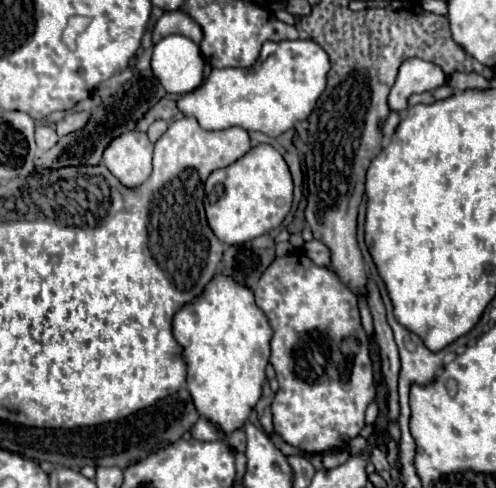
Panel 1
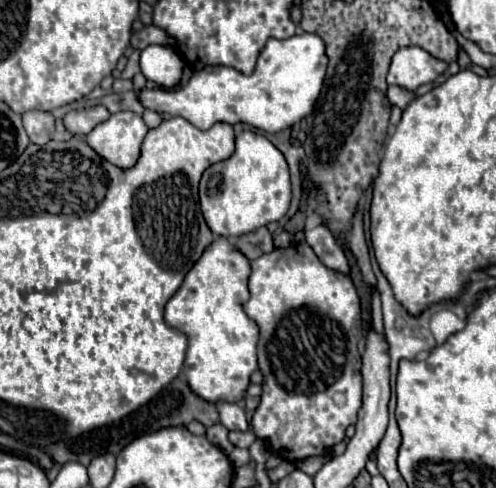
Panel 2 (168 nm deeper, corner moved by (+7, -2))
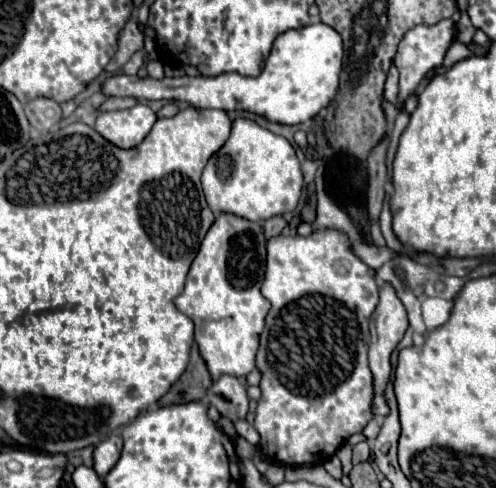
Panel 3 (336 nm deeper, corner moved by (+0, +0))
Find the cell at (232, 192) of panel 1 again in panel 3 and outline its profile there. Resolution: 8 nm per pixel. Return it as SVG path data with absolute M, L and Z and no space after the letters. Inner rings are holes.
M252 120L232 122L228 142L216 152L202 174L204 196L214 214L228 212L258 222L292 212L302 192L302 172L290 142Z

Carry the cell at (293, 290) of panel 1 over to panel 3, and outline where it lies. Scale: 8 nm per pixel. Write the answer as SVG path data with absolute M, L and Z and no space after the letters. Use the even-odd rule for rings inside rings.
M318 228L312 236L302 238L302 236L276 236L268 240L268 254L266 254L266 278L262 282L262 296L272 304L268 316L266 316L266 326L260 334L260 350L256 356L256 366L262 372L262 398L258 400L256 408L256 418L254 418L254 428L260 434L260 450L266 454L270 462L282 462L286 466L302 466L302 464L324 464L352 434L360 432L370 420L370 402L372 402L372 372L368 368L368 320L378 304L378 288L374 282L374 270L368 268L362 260L358 260L352 252L348 252L348 236L330 230L330 228Z

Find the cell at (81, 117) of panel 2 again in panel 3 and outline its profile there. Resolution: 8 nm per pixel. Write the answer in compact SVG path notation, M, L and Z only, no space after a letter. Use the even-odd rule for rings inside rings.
M106 98L102 104L100 104L100 112L110 112L110 110L126 110L126 108L132 108L136 104L134 98Z

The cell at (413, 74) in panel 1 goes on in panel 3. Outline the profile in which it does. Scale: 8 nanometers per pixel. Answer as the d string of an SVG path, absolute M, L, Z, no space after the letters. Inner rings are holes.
M450 18L442 20L434 26L416 26L402 38L402 42L398 46L398 54L394 58L394 66L400 72L400 96L402 98L412 94L414 88L420 84L420 80L432 68L436 68L444 62L444 56L446 56L452 42L454 42L454 22Z

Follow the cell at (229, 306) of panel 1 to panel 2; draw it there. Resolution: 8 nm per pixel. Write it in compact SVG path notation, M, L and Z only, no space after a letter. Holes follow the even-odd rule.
M217 236L165 304L167 324L187 334L189 340L183 376L191 390L209 402L241 400L247 392L251 372L257 370L259 328L243 310L243 302L249 298L247 280L251 266L245 254L229 240Z

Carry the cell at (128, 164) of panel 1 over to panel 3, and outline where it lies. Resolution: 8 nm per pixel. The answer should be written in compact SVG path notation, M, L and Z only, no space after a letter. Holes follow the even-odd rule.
M136 104L128 110L100 112L96 120L96 132L118 148L136 148L152 130L156 114L146 104Z

